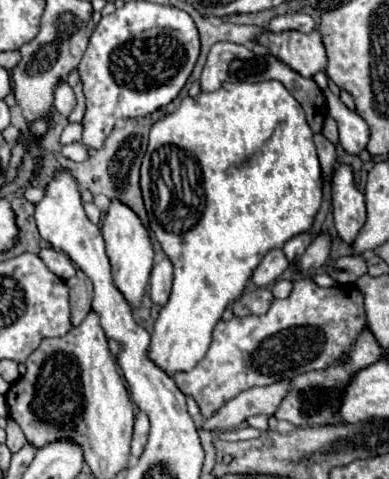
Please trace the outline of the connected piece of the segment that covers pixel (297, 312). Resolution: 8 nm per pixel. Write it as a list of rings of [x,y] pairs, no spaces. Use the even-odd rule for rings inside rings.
[[[299,278],[293,282],[291,294],[285,300],[273,300],[263,316],[233,316],[229,322],[221,320],[213,330],[213,342],[207,354],[195,368],[177,372],[173,378],[179,390],[191,396],[207,418],[219,404],[225,404],[231,396],[247,388],[267,386],[289,380],[299,372],[325,368],[351,348],[355,332],[359,332],[363,324],[363,296],[356,287],[339,284],[321,288],[313,278]]]

